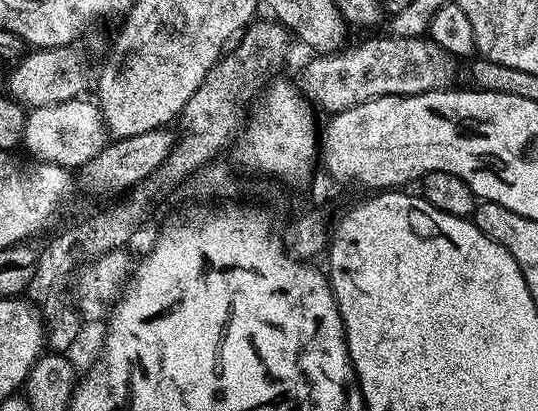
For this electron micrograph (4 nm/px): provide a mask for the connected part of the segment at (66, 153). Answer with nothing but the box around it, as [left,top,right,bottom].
[22,97,108,169]

